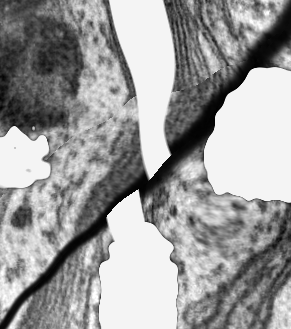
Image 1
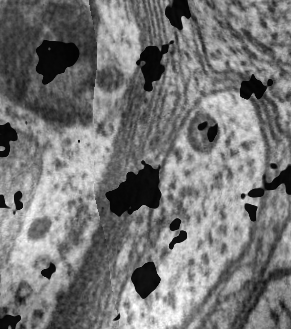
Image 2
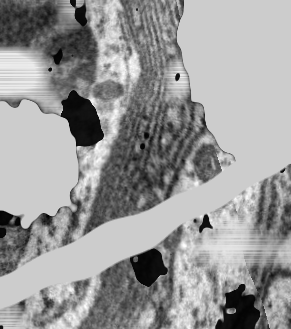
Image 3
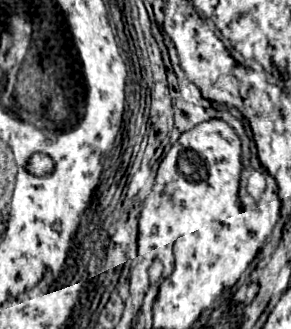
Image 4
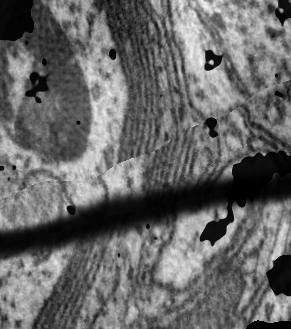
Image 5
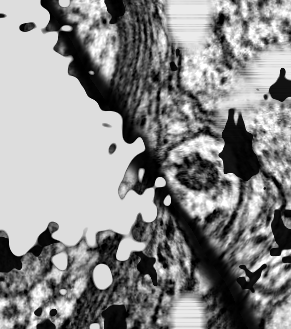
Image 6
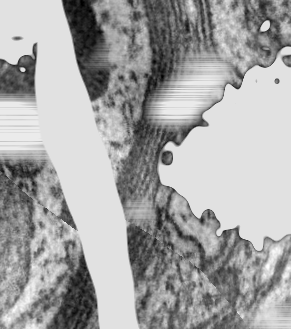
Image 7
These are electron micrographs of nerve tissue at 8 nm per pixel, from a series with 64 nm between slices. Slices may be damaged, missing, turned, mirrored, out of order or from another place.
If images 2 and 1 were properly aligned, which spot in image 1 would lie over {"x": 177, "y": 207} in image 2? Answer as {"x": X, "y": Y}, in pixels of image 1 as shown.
{"x": 164, "y": 194}

